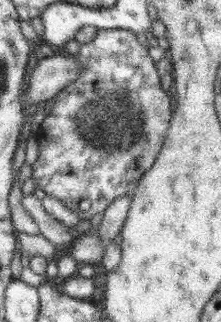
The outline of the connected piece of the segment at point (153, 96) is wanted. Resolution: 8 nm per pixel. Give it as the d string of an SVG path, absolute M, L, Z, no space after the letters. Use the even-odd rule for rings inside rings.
M121 28L108 30L100 29L96 31L96 36L92 38L92 41L79 44L78 52L75 55L69 55L63 48L59 50L58 54L60 54L60 56L70 56L70 58L74 58L74 60L78 62L80 75L52 98L54 104L52 108L50 108L50 111L44 116L39 127L39 132L35 135L38 146L37 159L30 167L25 169L25 173L32 177L36 187L42 189L45 195L60 200L66 208L75 212L79 219L89 220L91 216L94 216L94 214L104 211L112 200L120 196L131 196L134 193L134 189L136 189L140 177L142 177L144 172L147 172L147 170L154 164L158 151L162 148L162 143L164 142L166 133L170 127L174 104L173 102L170 102L170 96L166 94L166 91L161 88L161 78L158 77L155 63L148 55L147 48L144 48L144 46L141 46L138 43L138 40L136 40L136 36L132 31ZM84 199L89 200L92 206L91 210L80 211L80 209L78 209L78 202Z

